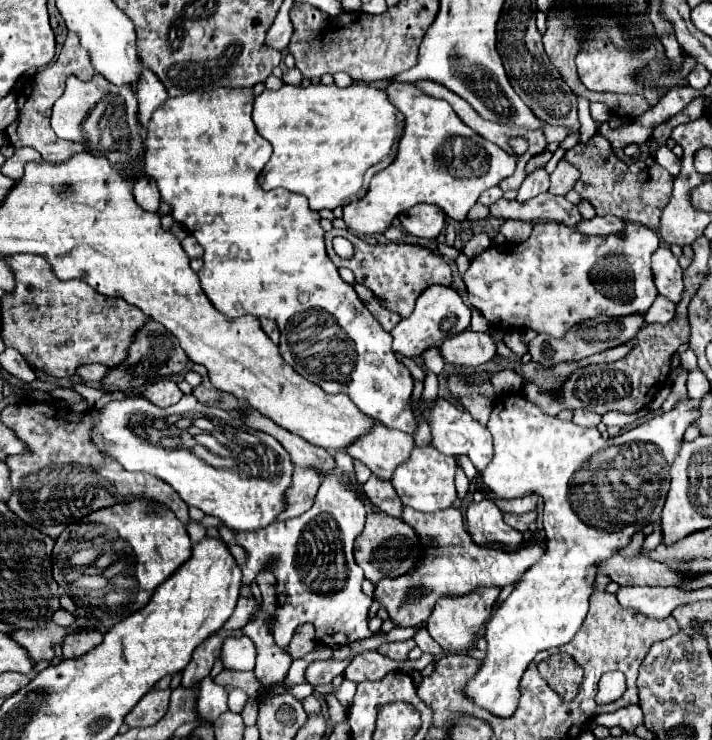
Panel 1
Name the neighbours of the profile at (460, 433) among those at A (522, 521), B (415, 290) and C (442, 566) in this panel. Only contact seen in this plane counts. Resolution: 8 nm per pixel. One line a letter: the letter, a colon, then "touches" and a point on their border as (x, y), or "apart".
A: apart
B: apart
C: apart

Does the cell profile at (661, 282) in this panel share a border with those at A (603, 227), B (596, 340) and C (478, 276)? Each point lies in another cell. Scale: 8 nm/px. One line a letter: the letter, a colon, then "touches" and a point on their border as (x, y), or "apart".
A: apart
B: apart
C: touches (652, 269)

